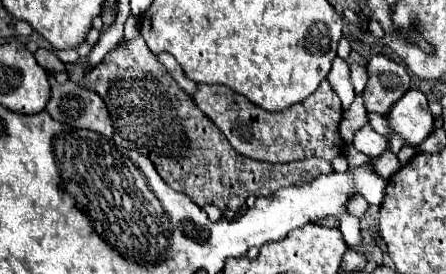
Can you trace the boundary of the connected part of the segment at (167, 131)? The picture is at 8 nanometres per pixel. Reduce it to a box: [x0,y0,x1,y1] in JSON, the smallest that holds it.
[79,35,333,219]

